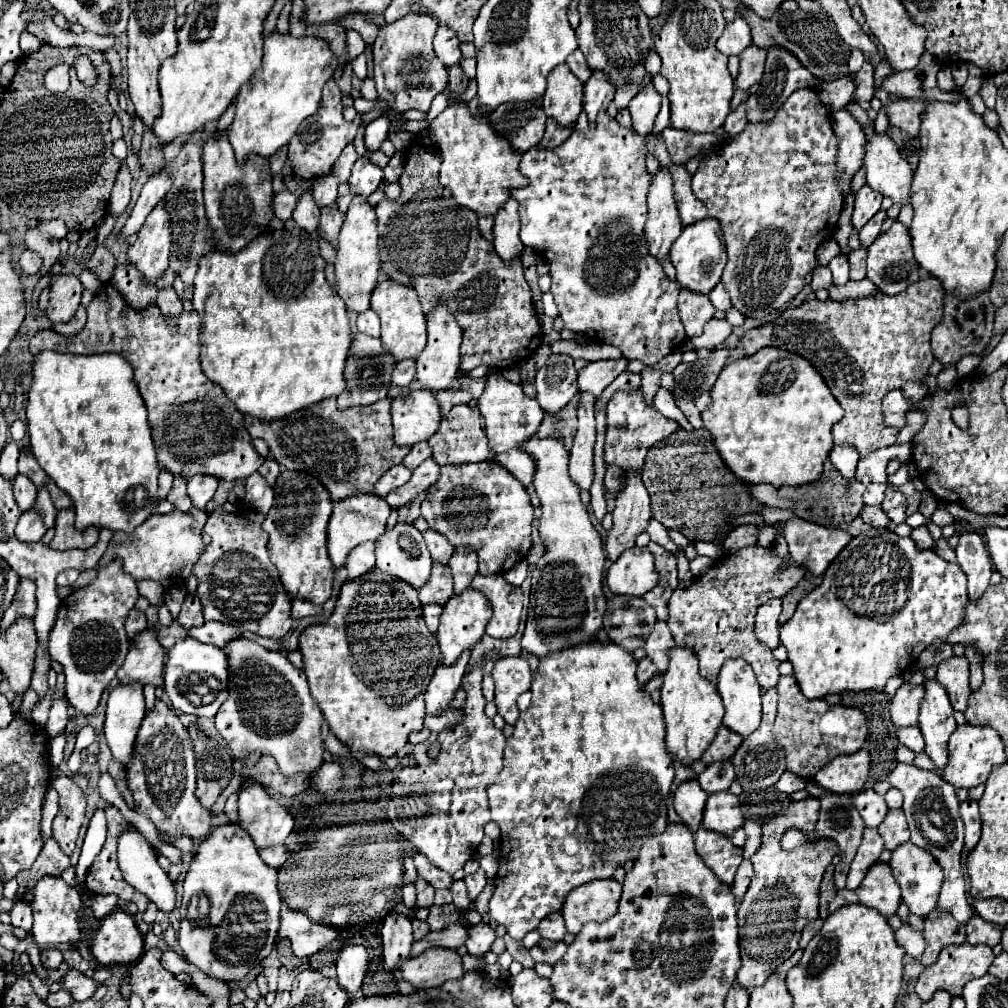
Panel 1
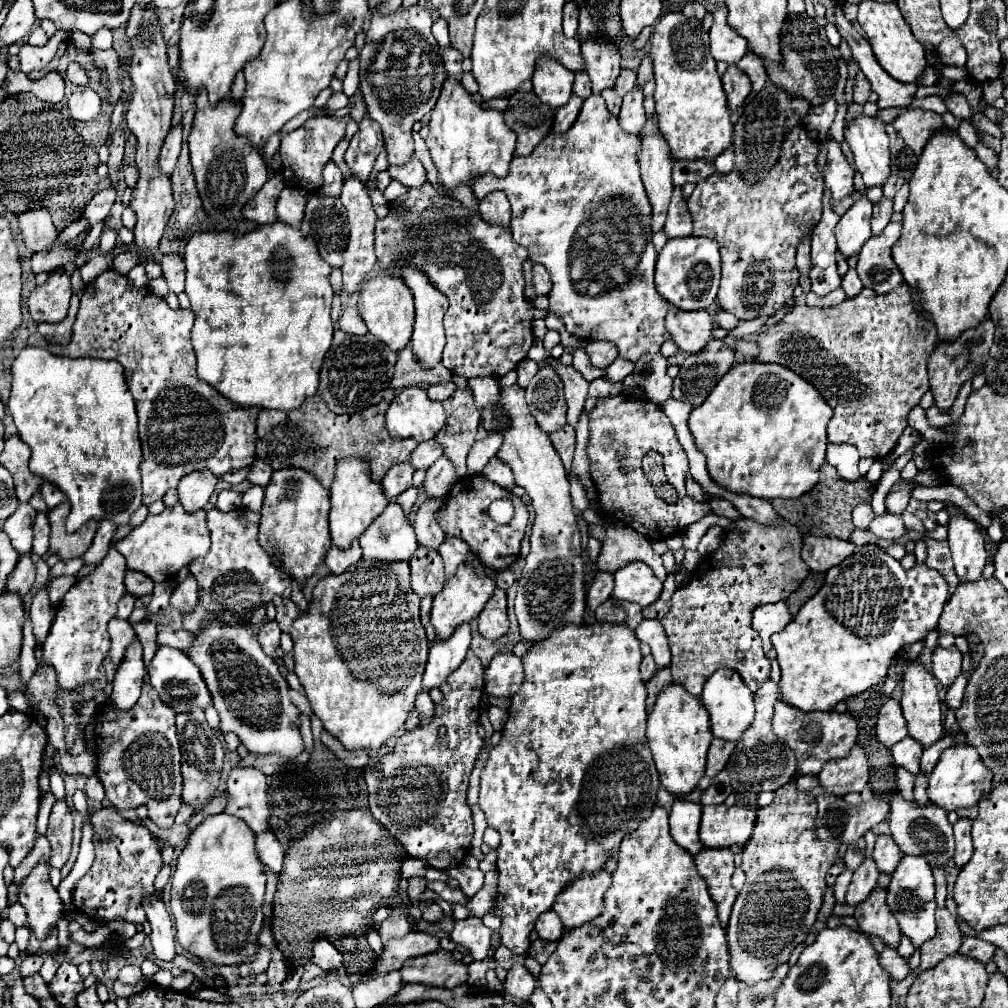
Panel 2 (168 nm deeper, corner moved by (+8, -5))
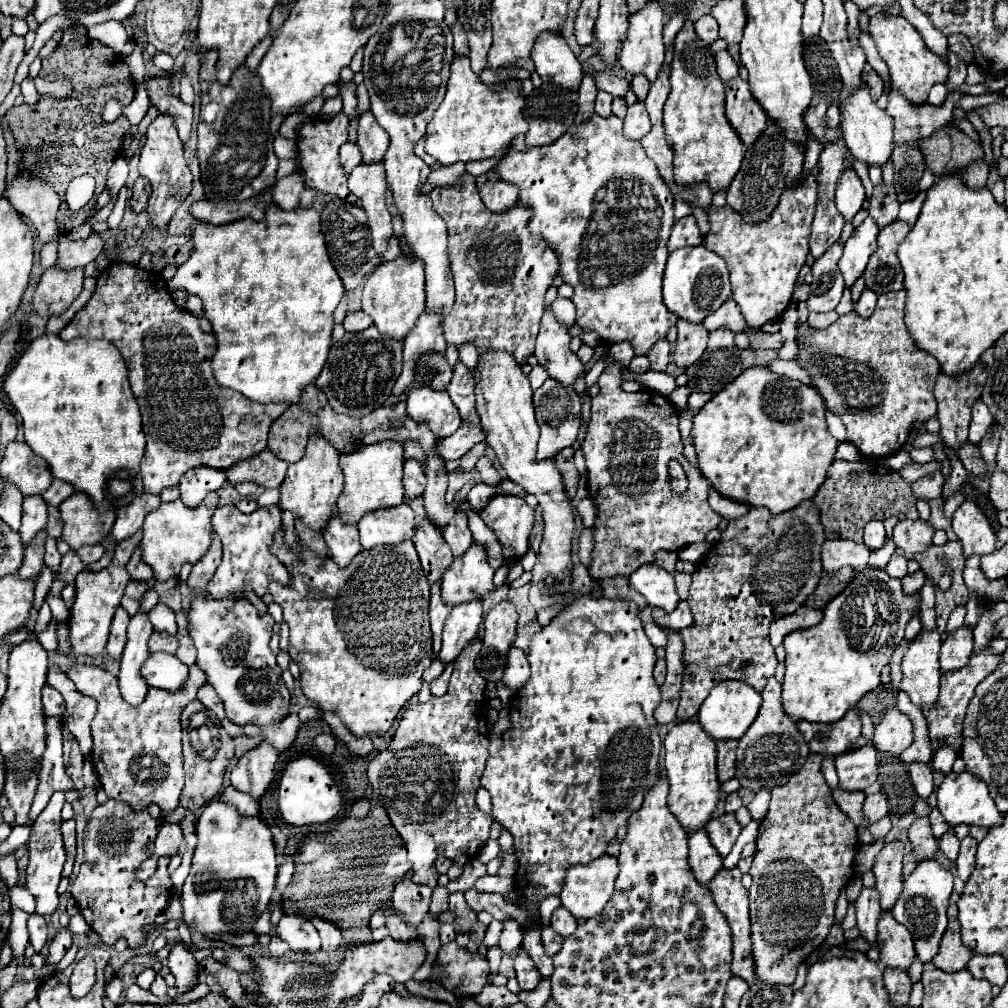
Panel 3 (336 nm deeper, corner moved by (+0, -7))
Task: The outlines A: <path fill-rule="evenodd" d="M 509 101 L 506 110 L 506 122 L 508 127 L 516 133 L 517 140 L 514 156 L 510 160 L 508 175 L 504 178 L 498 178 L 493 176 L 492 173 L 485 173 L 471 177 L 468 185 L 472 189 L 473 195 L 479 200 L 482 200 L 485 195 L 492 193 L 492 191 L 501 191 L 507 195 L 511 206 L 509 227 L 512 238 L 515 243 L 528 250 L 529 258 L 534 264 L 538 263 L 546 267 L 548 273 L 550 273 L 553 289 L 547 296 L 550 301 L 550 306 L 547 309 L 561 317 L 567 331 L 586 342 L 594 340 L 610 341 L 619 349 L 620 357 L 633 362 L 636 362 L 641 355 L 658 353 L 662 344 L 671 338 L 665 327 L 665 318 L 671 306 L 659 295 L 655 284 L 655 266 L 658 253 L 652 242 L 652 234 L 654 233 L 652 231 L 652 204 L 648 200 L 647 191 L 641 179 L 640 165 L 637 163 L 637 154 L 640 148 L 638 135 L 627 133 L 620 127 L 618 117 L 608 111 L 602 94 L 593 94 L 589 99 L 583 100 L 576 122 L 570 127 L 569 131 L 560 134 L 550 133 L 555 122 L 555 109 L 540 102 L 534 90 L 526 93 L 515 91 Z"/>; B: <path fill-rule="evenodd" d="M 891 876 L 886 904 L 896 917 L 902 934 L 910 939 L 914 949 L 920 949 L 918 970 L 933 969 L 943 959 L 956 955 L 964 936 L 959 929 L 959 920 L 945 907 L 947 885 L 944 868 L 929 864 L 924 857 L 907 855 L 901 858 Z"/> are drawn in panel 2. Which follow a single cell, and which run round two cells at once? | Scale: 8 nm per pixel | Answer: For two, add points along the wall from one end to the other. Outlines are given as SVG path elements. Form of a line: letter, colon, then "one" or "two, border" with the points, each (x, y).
A: two, border (549, 134), (529, 154), (514, 156)
B: two, border (931, 865), (935, 886), (936, 929), (920, 948)

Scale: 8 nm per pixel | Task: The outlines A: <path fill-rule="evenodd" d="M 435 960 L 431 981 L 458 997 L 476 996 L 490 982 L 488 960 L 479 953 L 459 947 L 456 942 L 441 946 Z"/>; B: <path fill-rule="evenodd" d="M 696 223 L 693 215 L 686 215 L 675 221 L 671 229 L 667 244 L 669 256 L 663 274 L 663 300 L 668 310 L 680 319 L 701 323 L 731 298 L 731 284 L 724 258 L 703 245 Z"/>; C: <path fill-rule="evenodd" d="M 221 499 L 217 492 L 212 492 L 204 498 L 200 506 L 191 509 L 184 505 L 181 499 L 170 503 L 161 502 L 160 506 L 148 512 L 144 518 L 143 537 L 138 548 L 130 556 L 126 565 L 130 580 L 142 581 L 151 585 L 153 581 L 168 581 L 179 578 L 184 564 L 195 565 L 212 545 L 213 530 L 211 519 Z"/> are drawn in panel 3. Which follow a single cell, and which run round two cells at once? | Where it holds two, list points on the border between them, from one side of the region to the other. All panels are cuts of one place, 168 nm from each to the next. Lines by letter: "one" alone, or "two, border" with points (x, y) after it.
A: one
B: two, border (702, 244), (678, 247), (669, 252)
C: two, border (139, 546), (140, 557), (151, 569), (154, 580)

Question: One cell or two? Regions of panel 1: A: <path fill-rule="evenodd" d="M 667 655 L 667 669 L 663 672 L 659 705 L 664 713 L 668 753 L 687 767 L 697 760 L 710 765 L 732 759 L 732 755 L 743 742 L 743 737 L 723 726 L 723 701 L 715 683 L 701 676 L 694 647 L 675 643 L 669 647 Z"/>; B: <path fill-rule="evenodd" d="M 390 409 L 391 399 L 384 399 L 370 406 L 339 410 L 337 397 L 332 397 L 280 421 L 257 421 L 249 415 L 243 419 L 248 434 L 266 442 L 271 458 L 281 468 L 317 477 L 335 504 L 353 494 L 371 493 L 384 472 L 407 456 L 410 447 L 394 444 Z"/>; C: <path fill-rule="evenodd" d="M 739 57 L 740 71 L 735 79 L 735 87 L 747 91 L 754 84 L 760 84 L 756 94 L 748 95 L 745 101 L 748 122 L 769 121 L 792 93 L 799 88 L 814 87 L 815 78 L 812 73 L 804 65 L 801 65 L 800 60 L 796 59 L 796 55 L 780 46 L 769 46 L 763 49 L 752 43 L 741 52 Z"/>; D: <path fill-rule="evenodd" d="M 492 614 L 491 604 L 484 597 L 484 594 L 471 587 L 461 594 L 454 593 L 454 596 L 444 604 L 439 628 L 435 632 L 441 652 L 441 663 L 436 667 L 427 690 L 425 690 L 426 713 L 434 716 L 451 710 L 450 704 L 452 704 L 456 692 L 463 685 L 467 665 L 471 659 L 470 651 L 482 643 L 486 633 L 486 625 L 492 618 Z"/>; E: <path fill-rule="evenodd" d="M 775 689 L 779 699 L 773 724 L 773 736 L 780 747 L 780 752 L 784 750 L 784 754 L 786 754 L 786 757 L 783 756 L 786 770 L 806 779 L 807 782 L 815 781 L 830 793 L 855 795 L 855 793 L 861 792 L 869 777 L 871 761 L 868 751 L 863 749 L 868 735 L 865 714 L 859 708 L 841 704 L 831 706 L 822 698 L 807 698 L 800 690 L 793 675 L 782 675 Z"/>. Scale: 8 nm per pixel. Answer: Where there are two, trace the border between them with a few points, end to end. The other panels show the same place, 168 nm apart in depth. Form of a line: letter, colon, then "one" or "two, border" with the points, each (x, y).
A: two, border (722, 725), (717, 728), (708, 745), (701, 753), (701, 759)
B: one
C: two, border (765, 49), (764, 71), (759, 82)
D: two, border (469, 652), (463, 652), (450, 665), (441, 663)
E: two, border (862, 749), (860, 748), (853, 753), (836, 755), (815, 774), (812, 778), (813, 780)

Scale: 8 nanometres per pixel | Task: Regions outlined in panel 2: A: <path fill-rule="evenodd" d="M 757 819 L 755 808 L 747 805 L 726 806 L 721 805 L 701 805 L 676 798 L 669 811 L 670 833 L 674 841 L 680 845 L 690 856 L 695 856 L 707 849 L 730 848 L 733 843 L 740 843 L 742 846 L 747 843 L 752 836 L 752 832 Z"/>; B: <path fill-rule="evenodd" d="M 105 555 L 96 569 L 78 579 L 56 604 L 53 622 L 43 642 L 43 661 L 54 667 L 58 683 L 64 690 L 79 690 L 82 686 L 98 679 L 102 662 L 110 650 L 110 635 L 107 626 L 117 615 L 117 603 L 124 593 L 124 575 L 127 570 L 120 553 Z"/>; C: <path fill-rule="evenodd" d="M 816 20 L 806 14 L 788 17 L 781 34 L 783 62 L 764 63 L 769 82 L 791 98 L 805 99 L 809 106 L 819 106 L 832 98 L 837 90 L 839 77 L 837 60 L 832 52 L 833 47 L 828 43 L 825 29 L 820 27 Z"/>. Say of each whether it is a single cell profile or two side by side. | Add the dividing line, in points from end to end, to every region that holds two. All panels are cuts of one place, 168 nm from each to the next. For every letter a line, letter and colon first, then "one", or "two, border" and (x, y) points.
A: two, border (703, 806), (698, 836), (705, 847)
B: one
C: one

